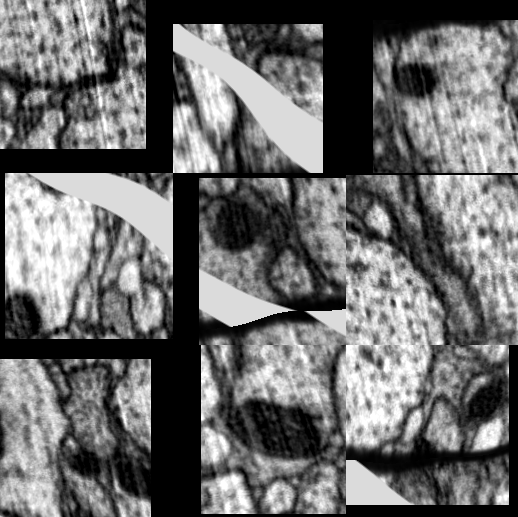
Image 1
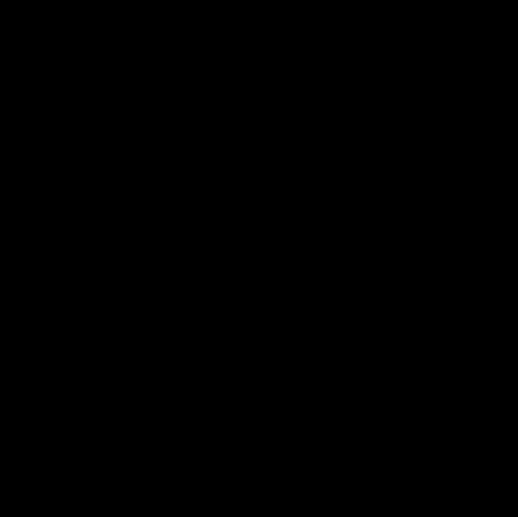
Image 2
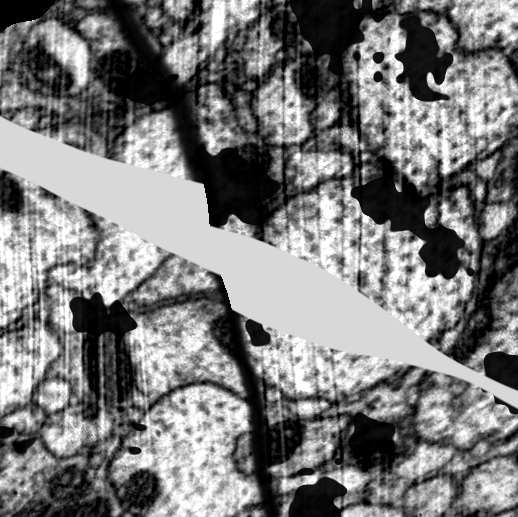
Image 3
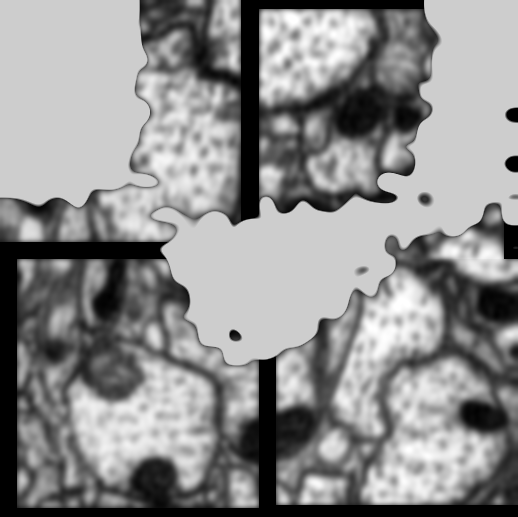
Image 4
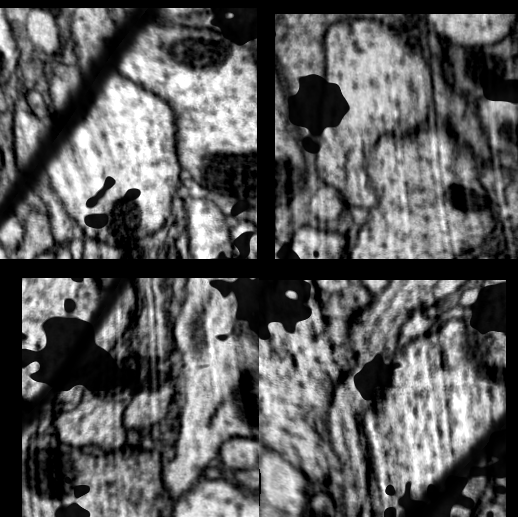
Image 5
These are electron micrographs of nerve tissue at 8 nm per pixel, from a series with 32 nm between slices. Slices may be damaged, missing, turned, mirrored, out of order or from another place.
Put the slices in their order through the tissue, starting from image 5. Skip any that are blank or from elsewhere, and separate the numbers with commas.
5, 4, 1, 3

